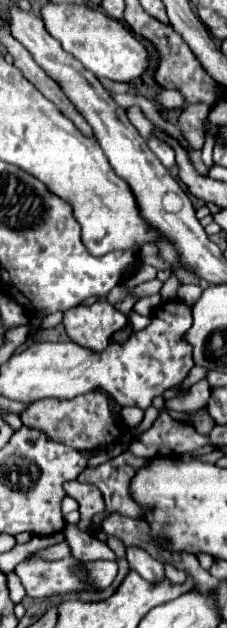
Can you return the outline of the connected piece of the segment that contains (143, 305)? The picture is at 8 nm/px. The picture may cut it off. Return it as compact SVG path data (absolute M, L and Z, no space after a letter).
M154 294L154 296L146 296L146 298L140 298L140 300L136 302L134 310L136 310L136 312L140 312L140 314L144 314L144 316L150 316L150 314L154 312L154 308L156 308L160 302L162 302L160 294Z

